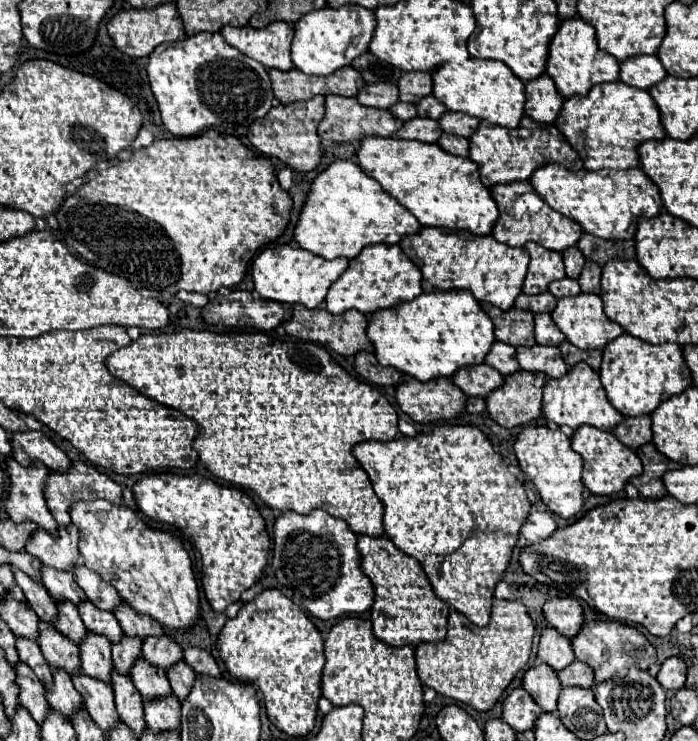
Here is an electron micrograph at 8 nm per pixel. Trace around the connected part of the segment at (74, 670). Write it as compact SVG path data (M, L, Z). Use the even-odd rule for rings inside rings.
M40 623L40 637L38 645L44 653L44 659L52 669L62 669L68 675L78 675L80 669L80 649L72 645L72 641L66 641L64 635L56 633L56 629L48 629L48 625Z

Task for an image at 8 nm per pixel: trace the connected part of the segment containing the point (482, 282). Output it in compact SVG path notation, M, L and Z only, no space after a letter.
M422 227L418 233L404 235L400 239L400 249L404 249L406 257L414 261L414 265L422 271L422 289L426 293L446 291L446 289L466 289L478 301L492 303L500 309L510 309L514 305L514 299L522 291L522 281L526 277L528 259L530 259L524 247L510 247L506 243L496 241L492 235L476 235L474 239L466 239L460 233L446 233L438 227Z

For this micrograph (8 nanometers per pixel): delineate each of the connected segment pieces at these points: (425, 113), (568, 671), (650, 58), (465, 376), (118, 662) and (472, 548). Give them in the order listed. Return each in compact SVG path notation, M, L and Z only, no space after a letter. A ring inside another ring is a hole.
M426 95L426 97L422 97L422 99L416 103L416 111L418 111L420 117L440 119L442 113L446 111L446 107L444 107L440 101L436 101L434 95Z
M572 661L572 665L558 671L558 679L560 679L562 687L592 687L592 683L594 683L590 665L582 663L582 661Z
M636 55L620 63L620 81L638 89L648 89L664 77L666 69L656 55Z
M486 363L480 365L472 365L472 367L462 367L460 371L456 371L452 375L452 381L468 395L476 395L476 397L486 397L492 389L500 387L504 383L504 377L492 369Z
M126 637L124 641L120 641L120 645L112 645L114 669L124 677L130 677L130 671L140 657L142 657L142 641L132 641L132 637Z
M444 423L416 437L398 435L392 441L362 441L352 447L352 453L384 503L384 531L392 543L420 561L442 601L464 613L472 623L488 625L494 587L508 567L518 531L530 513L524 485L508 471L488 437L472 425Z

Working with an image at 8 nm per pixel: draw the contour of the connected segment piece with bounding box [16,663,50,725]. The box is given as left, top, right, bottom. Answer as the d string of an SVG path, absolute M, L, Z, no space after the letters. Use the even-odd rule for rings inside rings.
M24 663L18 665L16 677L20 681L20 705L24 709L28 709L28 713L32 715L32 719L38 725L42 725L42 721L50 713L50 705L48 705L48 699L46 699L46 693L44 693L44 685L32 673L32 669L28 669Z

